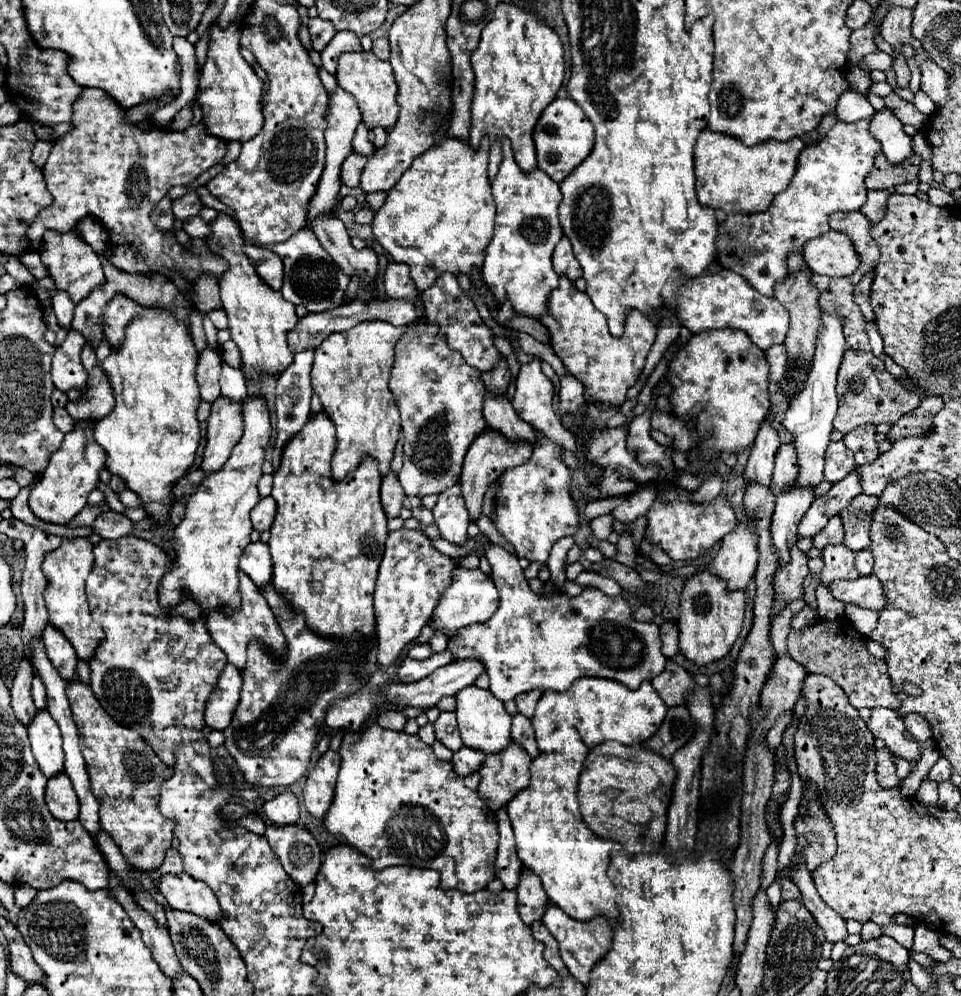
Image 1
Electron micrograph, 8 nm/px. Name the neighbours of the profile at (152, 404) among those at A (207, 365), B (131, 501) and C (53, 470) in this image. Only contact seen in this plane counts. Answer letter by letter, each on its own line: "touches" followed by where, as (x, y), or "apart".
A: touches (195, 377)
B: touches (137, 495)
C: touches (99, 444)

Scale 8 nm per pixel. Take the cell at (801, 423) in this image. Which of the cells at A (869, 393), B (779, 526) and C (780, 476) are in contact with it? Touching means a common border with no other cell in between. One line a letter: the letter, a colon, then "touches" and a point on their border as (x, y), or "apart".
A: touches (836, 389)
B: touches (803, 487)
C: touches (796, 462)

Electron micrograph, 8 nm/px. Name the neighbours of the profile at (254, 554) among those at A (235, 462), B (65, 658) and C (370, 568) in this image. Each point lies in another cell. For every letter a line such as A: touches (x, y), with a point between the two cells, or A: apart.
A: touches (241, 555)
B: apart
C: touches (271, 560)

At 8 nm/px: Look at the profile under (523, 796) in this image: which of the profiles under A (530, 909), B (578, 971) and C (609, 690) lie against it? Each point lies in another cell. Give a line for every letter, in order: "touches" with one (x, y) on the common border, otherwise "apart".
A: touches (540, 881)
B: touches (575, 918)
C: touches (581, 737)

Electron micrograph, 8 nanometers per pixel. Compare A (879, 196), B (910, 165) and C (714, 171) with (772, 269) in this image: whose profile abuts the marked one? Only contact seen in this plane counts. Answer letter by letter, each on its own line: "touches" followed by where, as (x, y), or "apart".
A: touches (865, 200)
B: touches (871, 170)
C: touches (777, 194)

